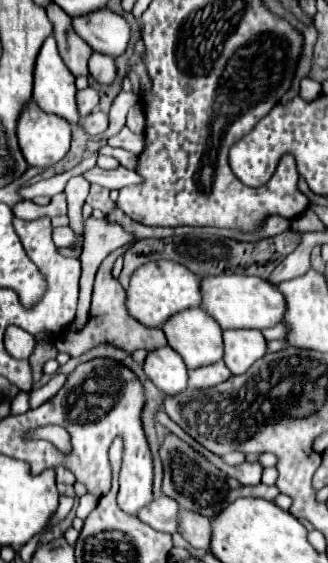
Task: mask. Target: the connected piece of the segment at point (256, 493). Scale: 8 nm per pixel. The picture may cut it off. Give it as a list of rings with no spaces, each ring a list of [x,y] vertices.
[[[166,434],[164,442],[160,444],[160,458],[164,464],[164,480],[162,480],[162,492],[176,500],[180,508],[188,508],[194,512],[200,512],[204,516],[216,516],[224,506],[234,502],[240,496],[254,496],[254,498],[264,498],[264,500],[274,500],[278,496],[276,486],[244,486],[234,478],[224,476],[222,470],[218,470],[212,462],[208,462],[200,452],[196,452],[192,446],[188,446],[184,440],[180,440],[174,434]]]

